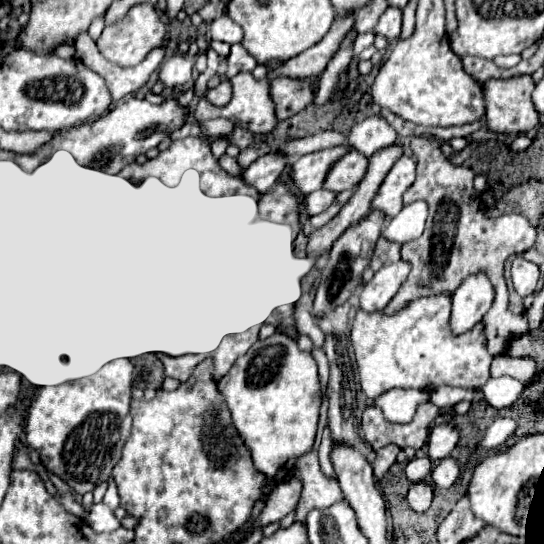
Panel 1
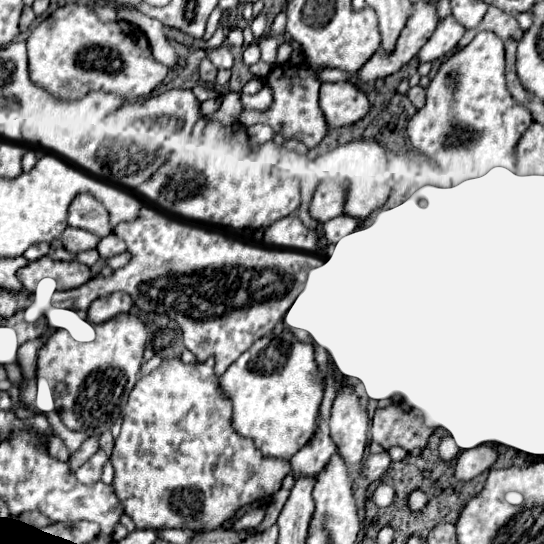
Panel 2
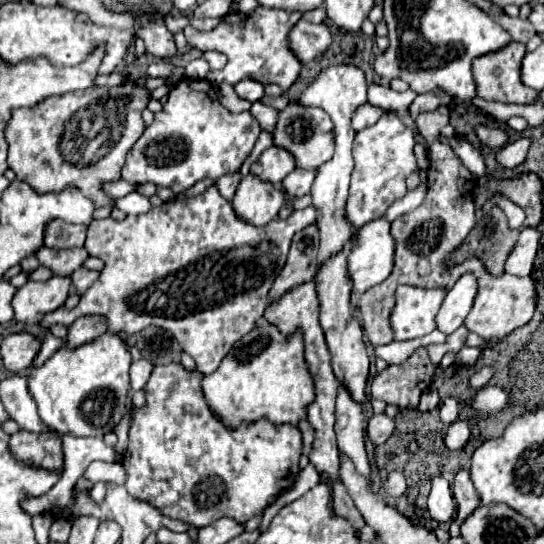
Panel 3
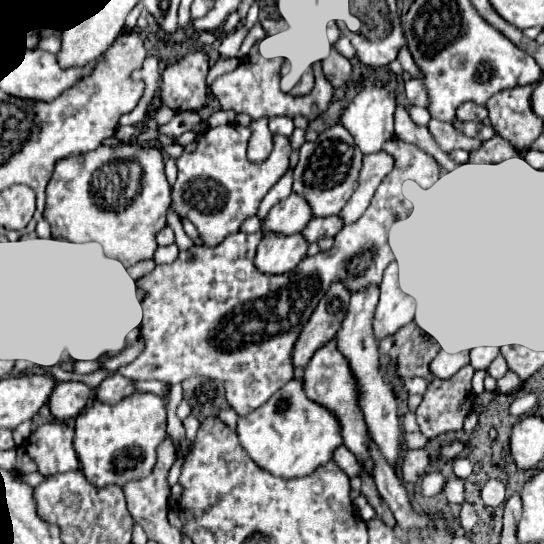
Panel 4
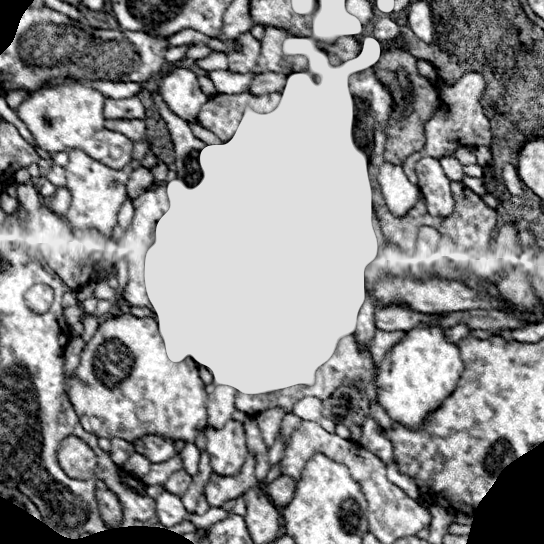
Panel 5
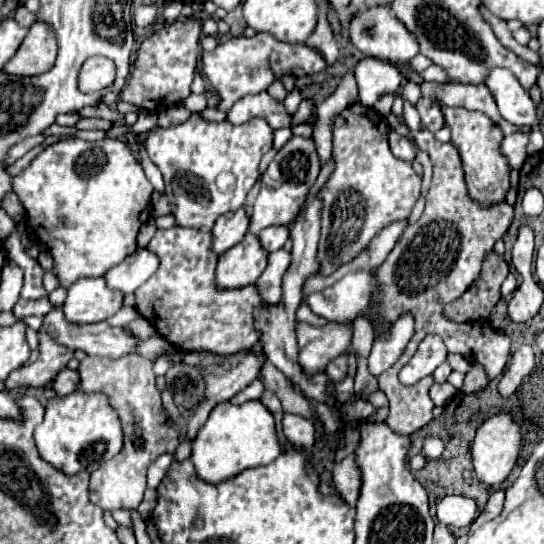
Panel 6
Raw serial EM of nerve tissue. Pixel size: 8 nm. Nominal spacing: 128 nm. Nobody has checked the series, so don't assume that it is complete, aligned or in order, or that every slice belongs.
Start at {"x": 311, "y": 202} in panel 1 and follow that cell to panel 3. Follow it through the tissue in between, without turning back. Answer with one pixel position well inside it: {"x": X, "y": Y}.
{"x": 299, "y": 182}

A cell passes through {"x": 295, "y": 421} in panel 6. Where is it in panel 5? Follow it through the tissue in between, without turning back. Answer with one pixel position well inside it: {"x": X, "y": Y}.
{"x": 456, "y": 333}

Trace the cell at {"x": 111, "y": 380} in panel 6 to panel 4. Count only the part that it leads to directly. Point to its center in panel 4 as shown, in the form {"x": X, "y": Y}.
{"x": 148, "y": 498}

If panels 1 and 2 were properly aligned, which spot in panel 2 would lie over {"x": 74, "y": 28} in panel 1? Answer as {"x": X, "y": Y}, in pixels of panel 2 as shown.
{"x": 133, "y": 3}

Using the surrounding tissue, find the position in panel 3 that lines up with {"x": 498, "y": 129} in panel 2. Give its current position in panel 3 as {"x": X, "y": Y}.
{"x": 461, "y": 46}

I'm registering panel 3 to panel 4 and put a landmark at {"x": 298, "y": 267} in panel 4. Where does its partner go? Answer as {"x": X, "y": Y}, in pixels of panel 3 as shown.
{"x": 263, "y": 227}

